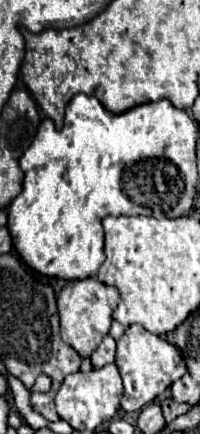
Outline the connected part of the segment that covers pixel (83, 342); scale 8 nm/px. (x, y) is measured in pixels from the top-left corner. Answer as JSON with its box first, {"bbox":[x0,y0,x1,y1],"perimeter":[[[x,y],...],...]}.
{"bbox":[58,277,120,357],"perimeter":[[[94,277],[68,281],[62,287],[62,291],[58,293],[58,315],[60,315],[62,339],[70,347],[74,347],[82,357],[90,357],[92,351],[102,341],[102,337],[108,335],[108,331],[110,331],[112,311],[116,309],[118,299],[120,299],[120,295],[118,295],[116,287],[108,287]]]}

